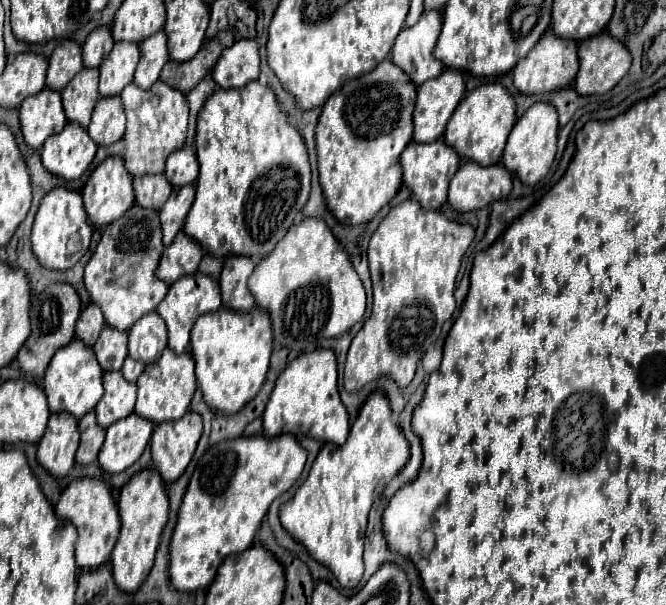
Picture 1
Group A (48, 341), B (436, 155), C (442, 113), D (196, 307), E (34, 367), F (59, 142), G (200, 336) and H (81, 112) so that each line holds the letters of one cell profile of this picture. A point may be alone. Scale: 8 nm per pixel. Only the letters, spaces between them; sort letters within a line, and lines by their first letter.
A E
B
C
D
F
G
H

